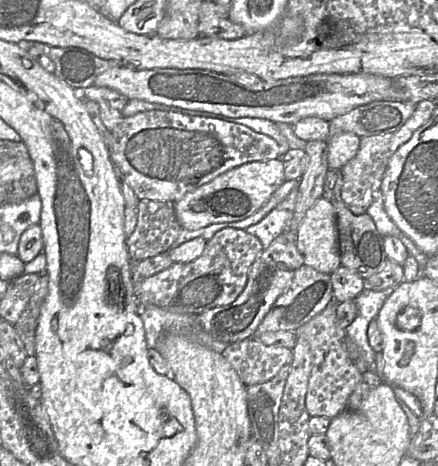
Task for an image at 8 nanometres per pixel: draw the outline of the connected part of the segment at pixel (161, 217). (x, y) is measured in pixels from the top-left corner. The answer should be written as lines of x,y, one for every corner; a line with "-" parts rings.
141,199
138,202
137,212
136,228
127,238
127,247
133,265
149,257
168,253
182,229
176,217
174,202

